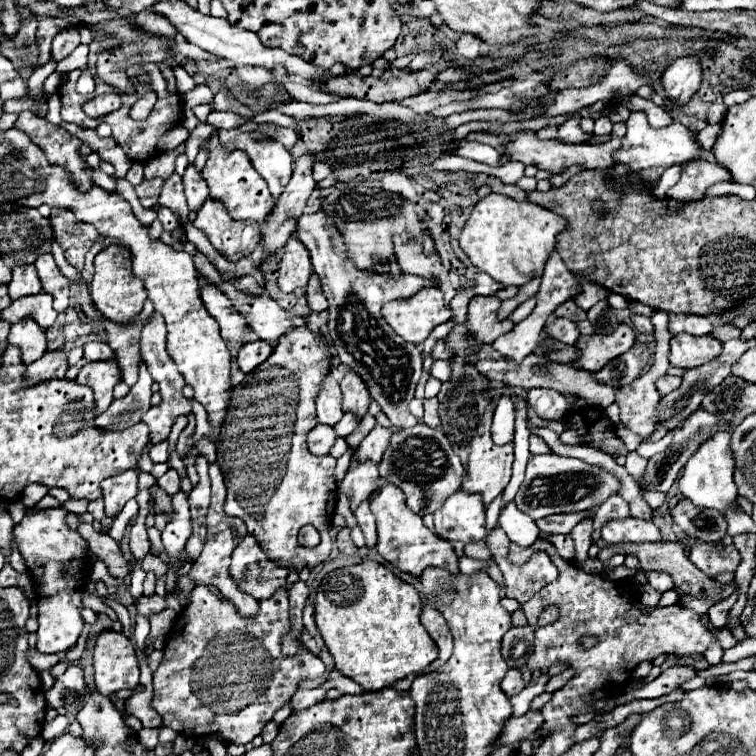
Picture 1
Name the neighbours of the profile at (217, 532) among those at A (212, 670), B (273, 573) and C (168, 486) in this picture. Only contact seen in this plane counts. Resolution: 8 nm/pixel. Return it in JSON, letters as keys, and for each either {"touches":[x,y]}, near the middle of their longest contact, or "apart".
{"A":{"touches":[239,614]},"B":{"touches":[232,575]},"C":"apart"}

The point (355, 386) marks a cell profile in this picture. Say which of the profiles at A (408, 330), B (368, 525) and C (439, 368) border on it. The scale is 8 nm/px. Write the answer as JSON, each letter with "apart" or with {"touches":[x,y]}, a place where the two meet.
{"A":"apart","B":"apart","C":"apart"}

